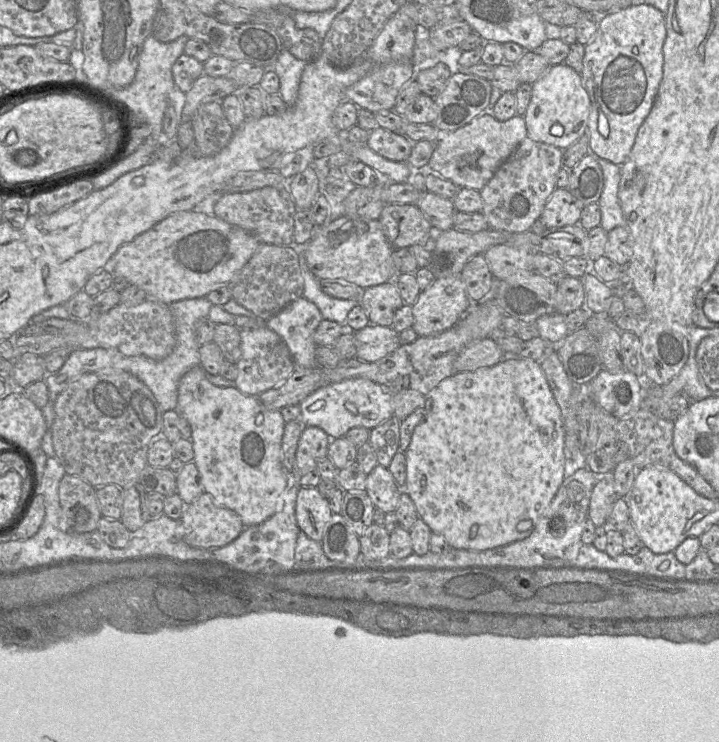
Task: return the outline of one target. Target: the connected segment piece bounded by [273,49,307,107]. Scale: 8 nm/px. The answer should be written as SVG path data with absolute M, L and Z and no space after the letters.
M282 49L273 65L273 71L280 81L279 95L286 105L294 105L297 96L302 73L307 62L295 58L289 51Z

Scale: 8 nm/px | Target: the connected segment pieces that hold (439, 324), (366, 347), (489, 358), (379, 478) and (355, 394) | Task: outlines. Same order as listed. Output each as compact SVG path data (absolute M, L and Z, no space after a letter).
M460 274L436 279L420 292L412 305L414 322L411 327L419 337L439 334L453 327L466 314L471 303Z
M369 324L354 331L356 358L375 362L400 346L399 333L389 326Z
M490 338L466 346L454 362L454 372L467 372L493 366L504 359L503 350Z
M377 465L368 475L365 491L376 508L383 512L395 512L403 489L396 483L387 467Z
M352 378L317 389L300 403L300 421L304 426L323 429L330 440L344 437L354 427L373 429L392 417L393 393L366 378Z

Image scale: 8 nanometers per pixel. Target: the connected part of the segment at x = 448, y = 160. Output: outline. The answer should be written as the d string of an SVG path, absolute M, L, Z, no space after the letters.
M491 115L478 116L455 131L443 132L436 141L428 165L436 175L460 188L480 191L526 137L526 123L522 115L515 115L506 121L499 121Z

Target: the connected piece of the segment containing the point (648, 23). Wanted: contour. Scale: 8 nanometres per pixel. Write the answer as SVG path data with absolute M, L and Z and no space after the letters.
M640 4L607 12L596 20L598 29L592 40L584 45L583 69L580 73L591 103L587 122L589 147L590 152L620 166L627 160L637 131L652 108L663 76L665 16L649 4Z

